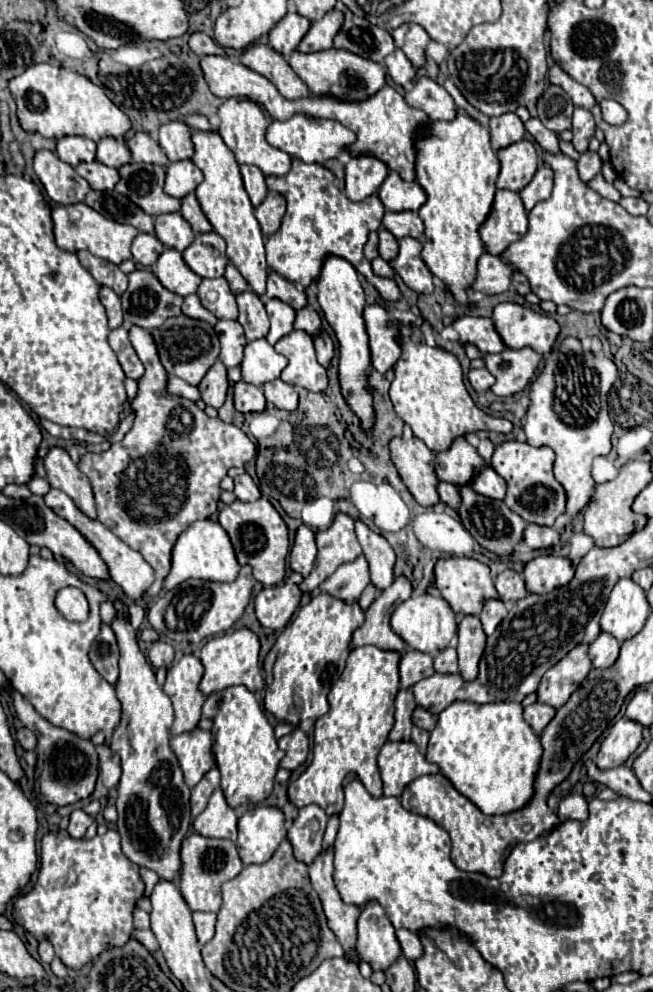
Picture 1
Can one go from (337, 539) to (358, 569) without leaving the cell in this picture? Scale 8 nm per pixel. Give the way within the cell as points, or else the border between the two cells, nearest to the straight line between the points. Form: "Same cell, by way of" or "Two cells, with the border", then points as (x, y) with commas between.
Two cells, with the border (318, 588), (329, 576), (332, 576), (337, 571), (339, 566), (352, 562), (362, 553)

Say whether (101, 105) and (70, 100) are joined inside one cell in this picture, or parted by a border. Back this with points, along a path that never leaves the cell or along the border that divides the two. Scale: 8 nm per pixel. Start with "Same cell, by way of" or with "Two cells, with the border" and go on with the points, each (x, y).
Same cell, by way of (85, 104)

